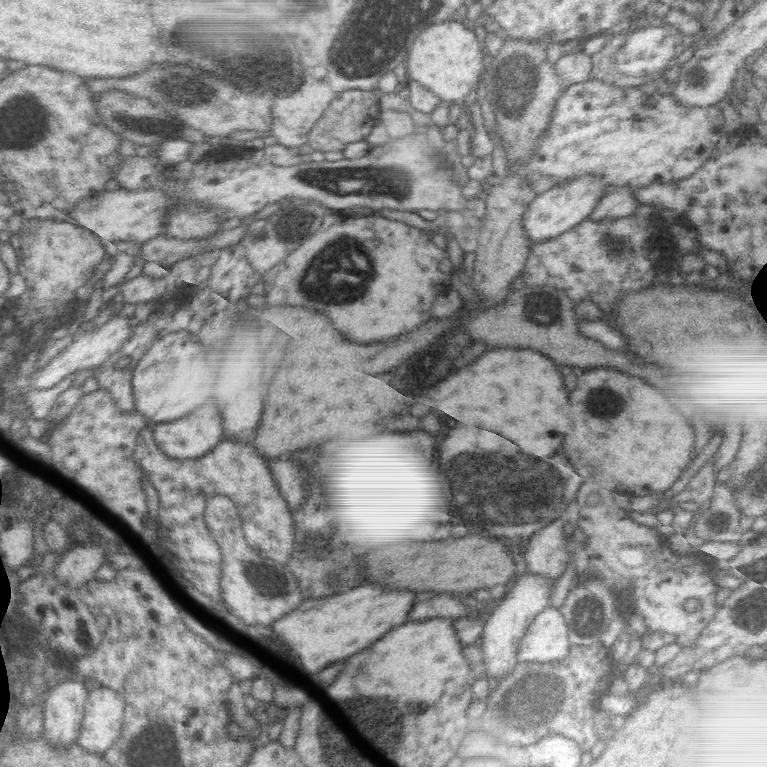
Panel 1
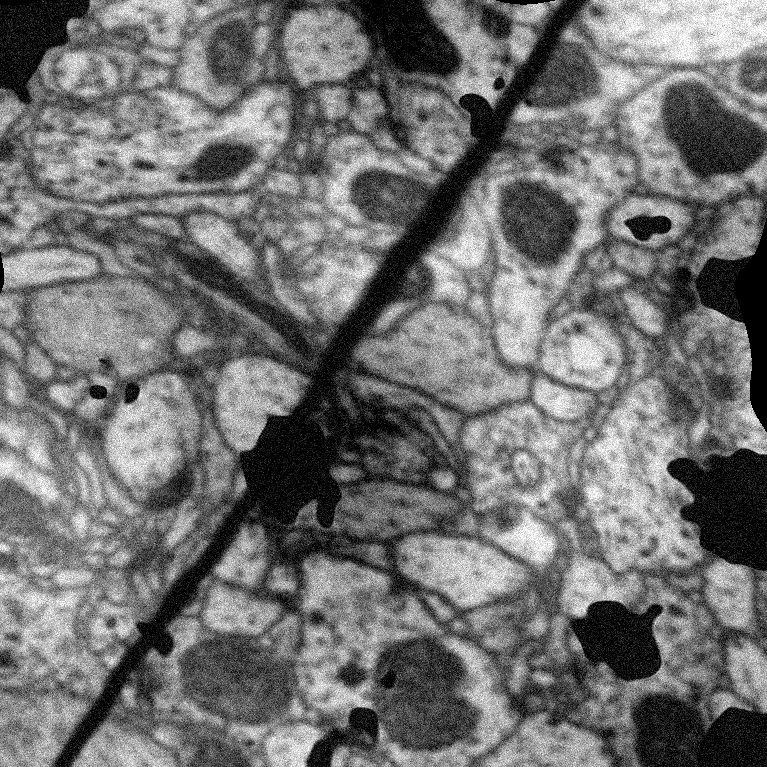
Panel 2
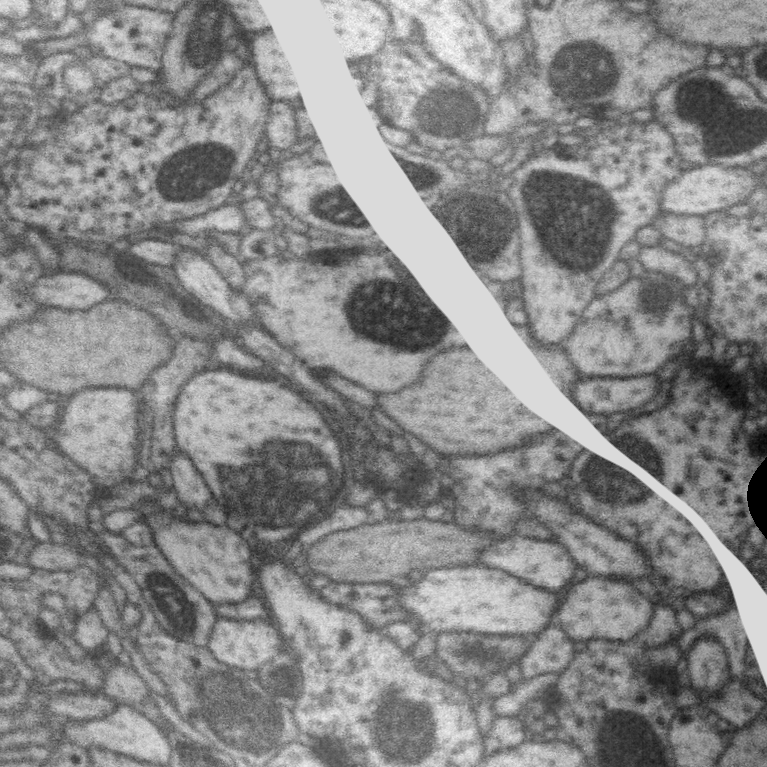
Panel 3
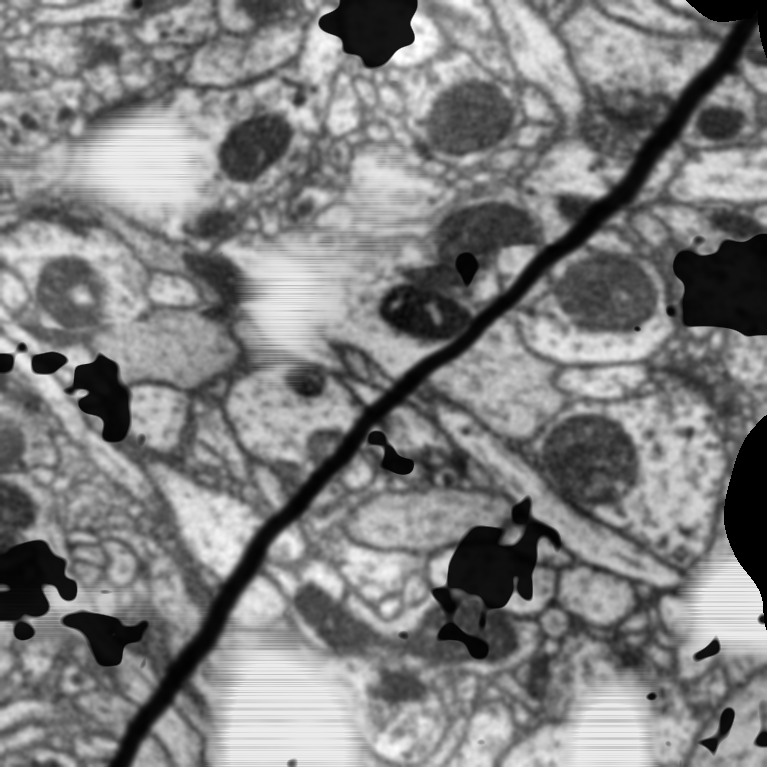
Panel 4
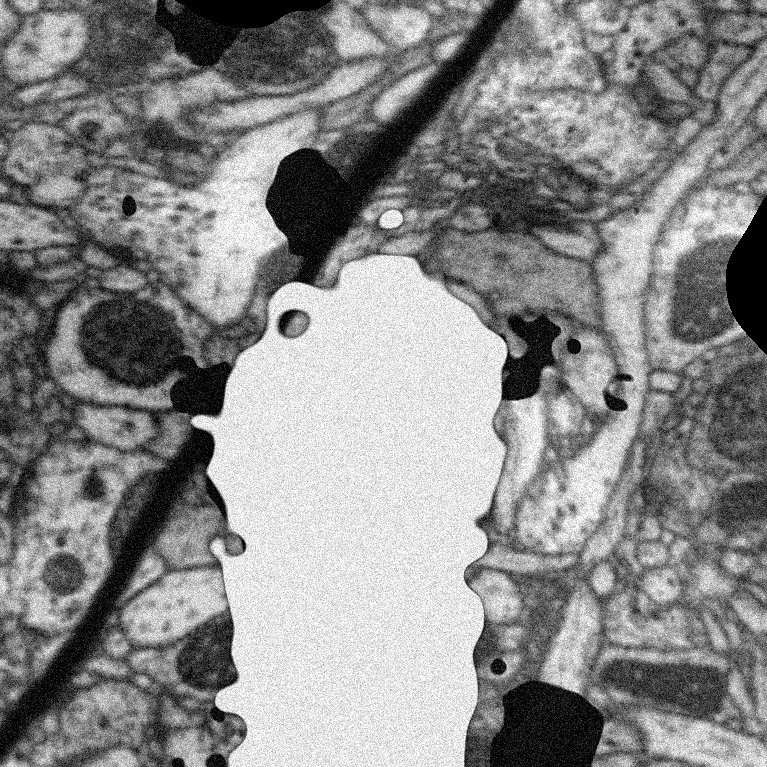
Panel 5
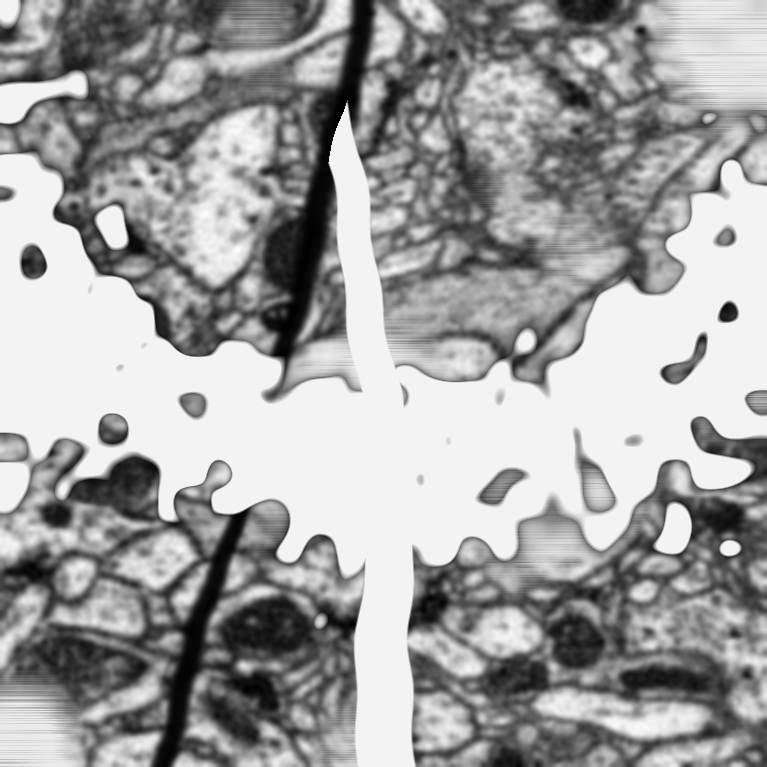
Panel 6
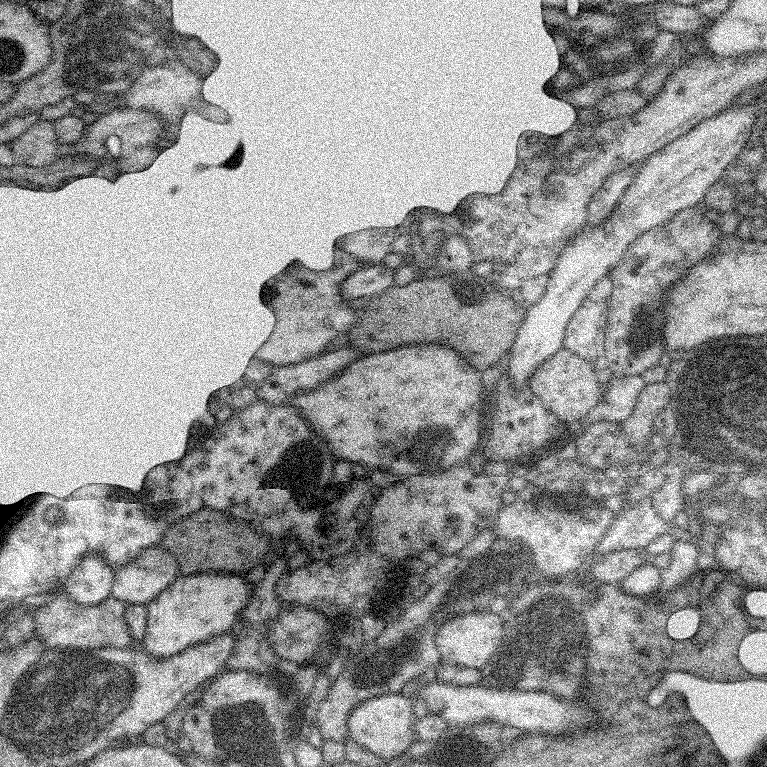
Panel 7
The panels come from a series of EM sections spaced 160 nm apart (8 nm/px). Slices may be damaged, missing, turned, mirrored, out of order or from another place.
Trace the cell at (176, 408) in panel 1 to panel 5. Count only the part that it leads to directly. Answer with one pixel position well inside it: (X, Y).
(145, 350)

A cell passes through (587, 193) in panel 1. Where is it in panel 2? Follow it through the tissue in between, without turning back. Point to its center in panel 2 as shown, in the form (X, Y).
(212, 234)

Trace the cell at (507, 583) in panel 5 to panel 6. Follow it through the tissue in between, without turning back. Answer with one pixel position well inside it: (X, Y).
(507, 631)

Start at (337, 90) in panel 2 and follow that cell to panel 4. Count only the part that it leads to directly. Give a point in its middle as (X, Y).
(345, 112)

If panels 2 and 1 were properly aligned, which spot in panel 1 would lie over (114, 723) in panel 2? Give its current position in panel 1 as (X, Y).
(626, 740)

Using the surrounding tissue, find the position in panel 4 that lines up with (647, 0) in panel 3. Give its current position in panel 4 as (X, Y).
(676, 13)

